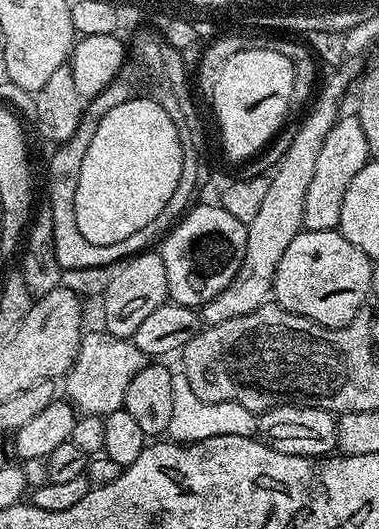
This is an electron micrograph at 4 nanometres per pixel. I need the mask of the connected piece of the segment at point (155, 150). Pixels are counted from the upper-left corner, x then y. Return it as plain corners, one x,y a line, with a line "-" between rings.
131,96
126,102
120,102
99,120
91,148
87,148
87,156
84,157
83,168
79,172
74,206
76,223
83,236
93,246
107,246
127,239
139,232
139,228
147,228
147,224
151,224
151,220
155,220
155,216
159,216
163,208
167,208
167,200
171,200
175,193
183,160
184,152
175,124
157,102
149,96

